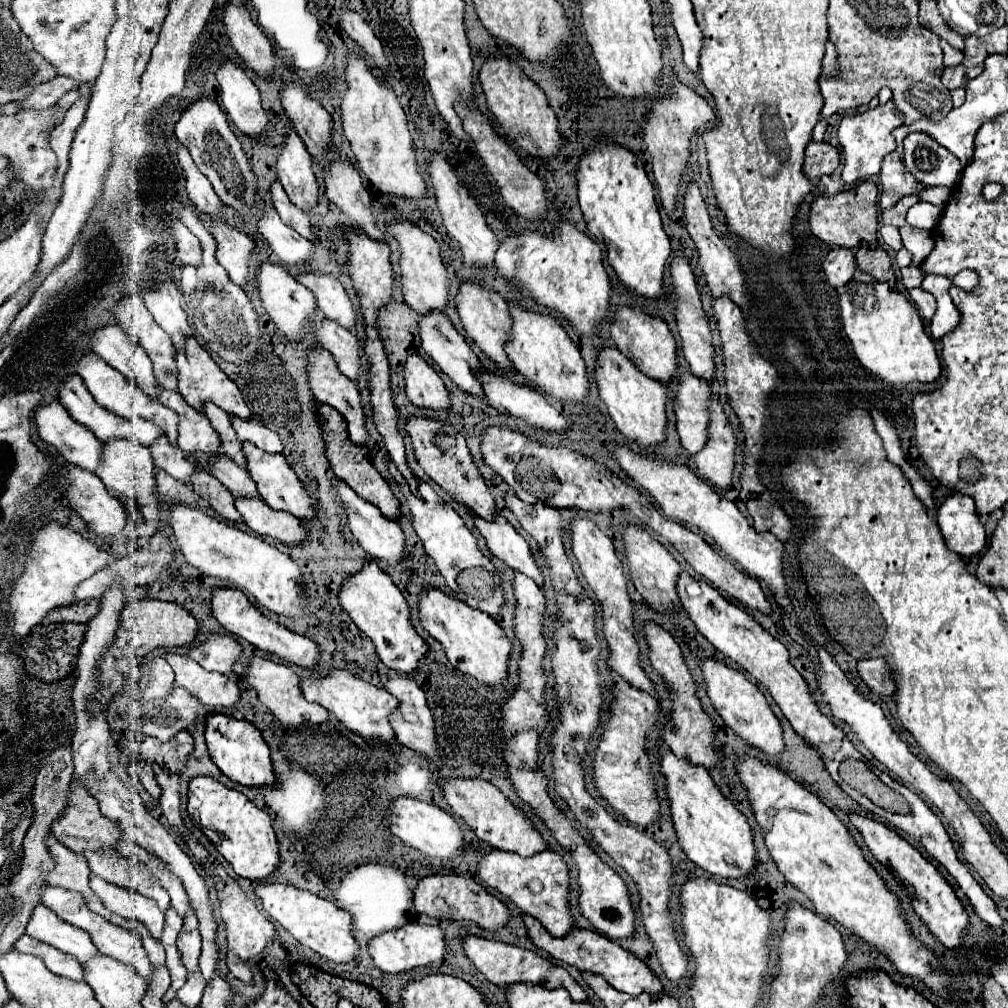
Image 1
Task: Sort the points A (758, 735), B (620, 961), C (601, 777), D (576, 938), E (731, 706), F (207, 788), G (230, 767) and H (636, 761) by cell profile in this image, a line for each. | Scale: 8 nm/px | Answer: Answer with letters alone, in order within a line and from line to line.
A E
B D
C H
F
G

